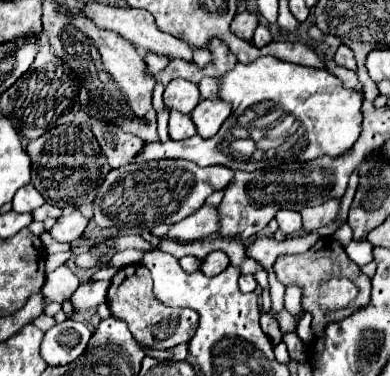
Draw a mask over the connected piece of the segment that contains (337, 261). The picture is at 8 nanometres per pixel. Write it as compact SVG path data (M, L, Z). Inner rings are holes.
M320 237L306 253L300 253L300 255L280 255L274 263L274 273L276 273L276 279L290 287L290 285L296 285L296 287L302 287L302 307L304 311L308 311L312 315L312 329L314 329L314 335L320 337L322 333L322 327L326 327L328 323L336 323L336 321L342 321L344 317L348 317L350 313L370 305L370 293L372 293L372 281L368 275L364 275L360 271L360 267L346 255L344 247L340 243L336 243L334 239L330 237ZM334 277L346 277L350 281L354 281L358 285L358 297L348 305L348 309L344 311L334 311L334 313L328 313L328 311L322 311L318 309L318 303L314 301L314 291L318 289L318 285L322 281L328 281L328 279L334 279Z

